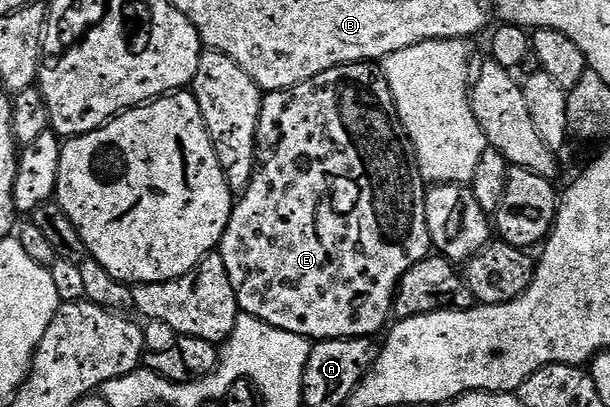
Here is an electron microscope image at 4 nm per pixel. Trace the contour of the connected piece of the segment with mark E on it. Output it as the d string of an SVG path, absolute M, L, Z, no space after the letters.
M371 62L342 64L292 88L264 95L255 139L255 171L252 172L251 179L246 181L241 195L243 197L240 200L238 197L234 201L229 226L217 249L218 255L225 262L225 270L229 270L229 282L233 286L240 313L252 315L279 330L306 336L311 342L378 337L378 332L382 333L392 319L395 291L399 288L401 278L413 266L417 266L417 262L433 252L425 210L427 188L423 175L419 173L419 166L415 163L415 147L407 137L407 131L397 114L389 82Z

